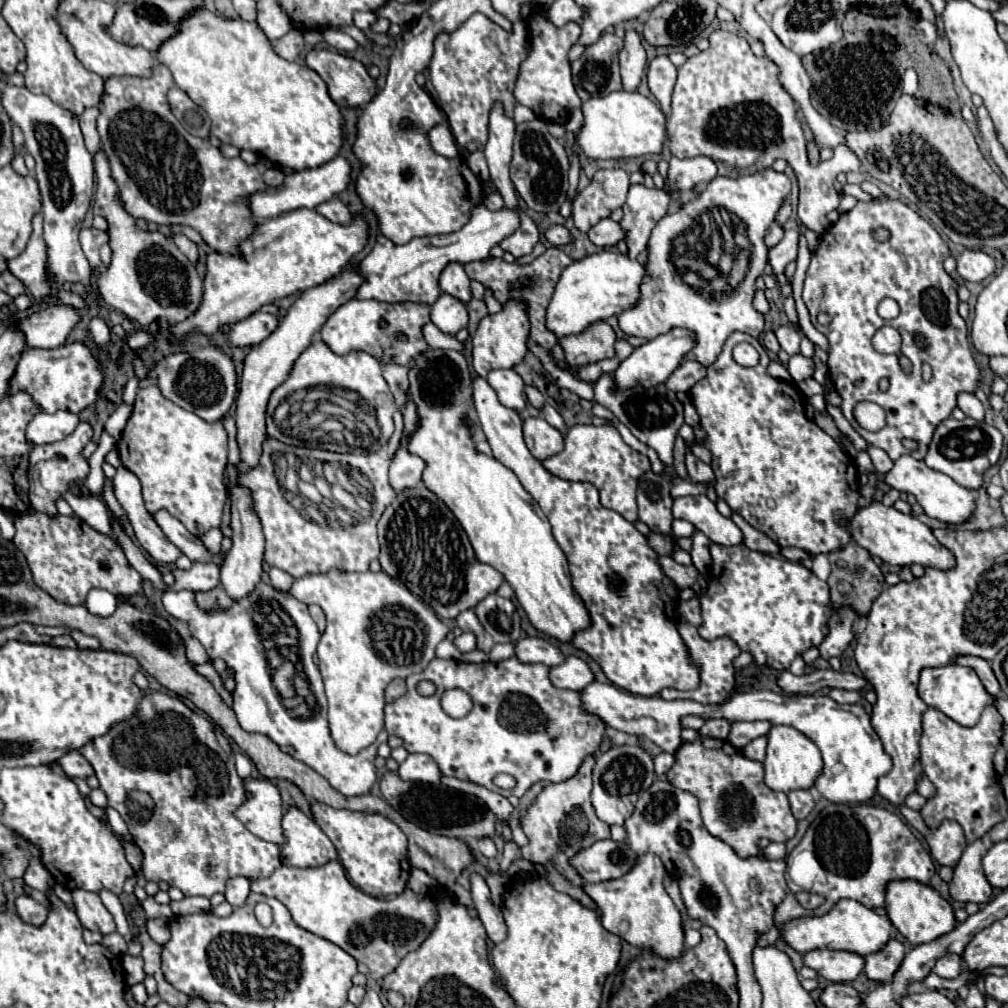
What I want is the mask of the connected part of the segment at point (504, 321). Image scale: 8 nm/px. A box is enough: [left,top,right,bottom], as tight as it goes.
[473,301,529,378]

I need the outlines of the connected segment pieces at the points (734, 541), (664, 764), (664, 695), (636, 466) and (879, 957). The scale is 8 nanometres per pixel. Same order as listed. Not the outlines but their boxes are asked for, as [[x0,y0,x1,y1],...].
[[673,495,743,547],[655,753,673,775],[659,623,741,703],[541,425,649,521],[863,939,905,983]]

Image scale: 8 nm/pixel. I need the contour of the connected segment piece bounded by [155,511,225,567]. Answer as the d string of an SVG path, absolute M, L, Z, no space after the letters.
M159 511L155 515L157 525L163 529L163 533L191 559L191 561L199 561L199 563L215 563L215 565L223 565L223 553L211 553L203 541L195 535L191 535L175 517L171 517L167 511Z

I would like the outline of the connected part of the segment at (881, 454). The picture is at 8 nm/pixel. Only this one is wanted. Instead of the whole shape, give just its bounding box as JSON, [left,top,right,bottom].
[869,447,893,475]

